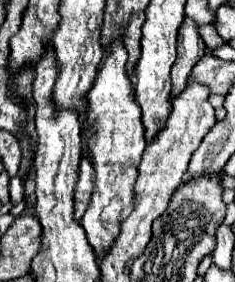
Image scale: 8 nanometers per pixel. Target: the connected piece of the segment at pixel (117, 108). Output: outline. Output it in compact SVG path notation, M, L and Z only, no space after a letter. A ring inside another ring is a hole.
M119 38L113 40L111 52L105 56L101 68L97 70L93 88L87 92L87 128L81 132L85 142L85 154L91 158L95 178L93 178L93 194L89 208L81 218L81 226L87 232L87 240L93 246L97 258L105 256L111 242L119 234L119 224L131 212L133 204L133 182L137 180L137 166L141 162L141 154L147 146L145 128L141 126L141 108L135 100L133 82L125 74L127 50Z

